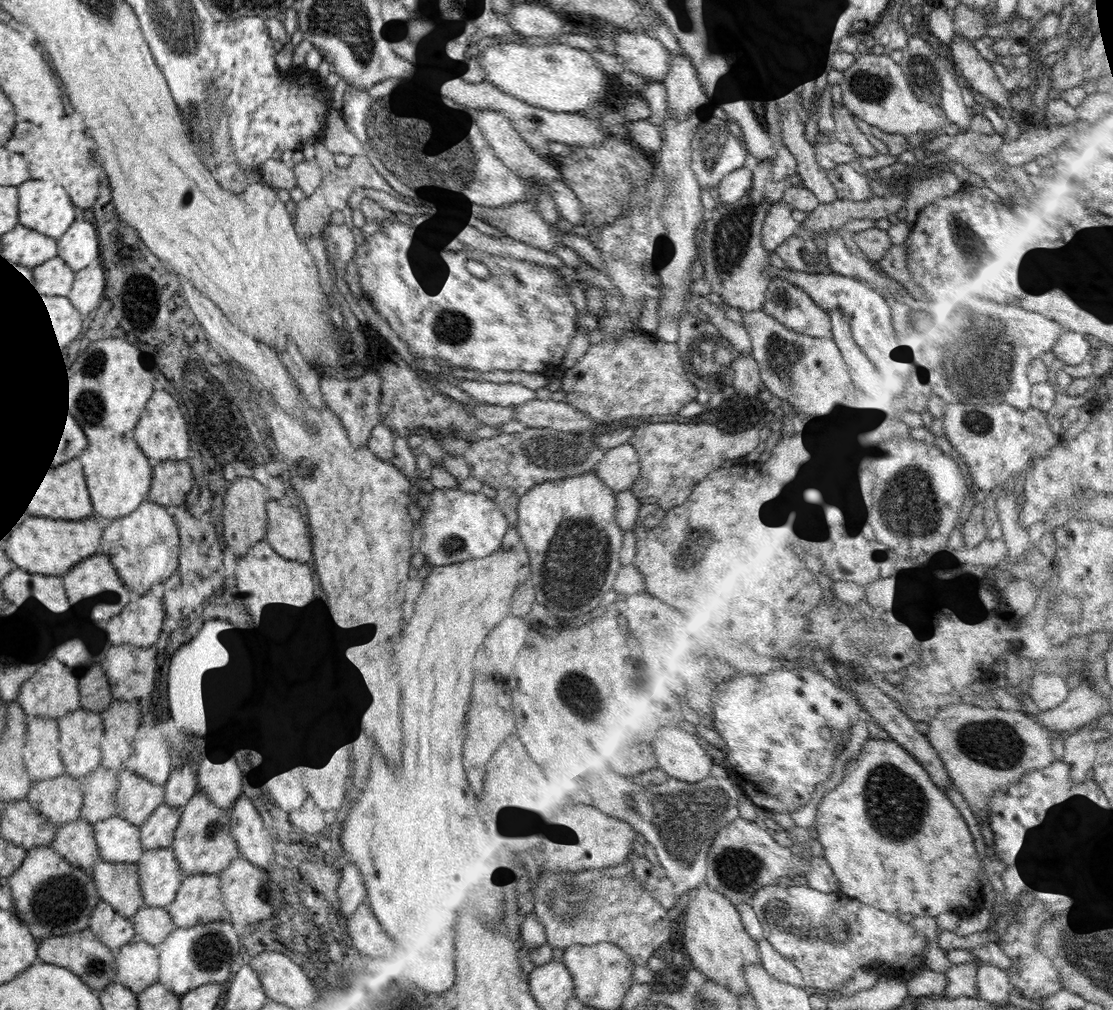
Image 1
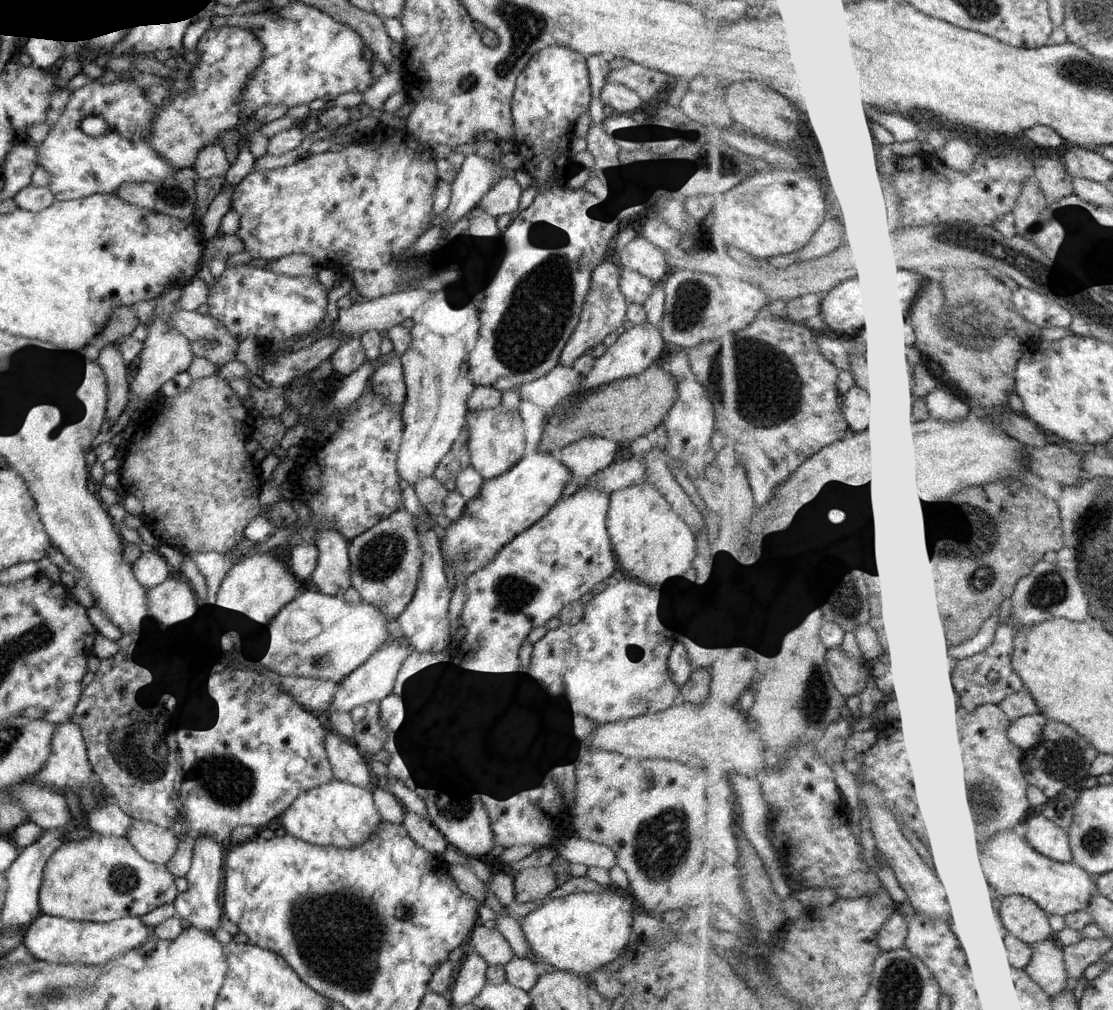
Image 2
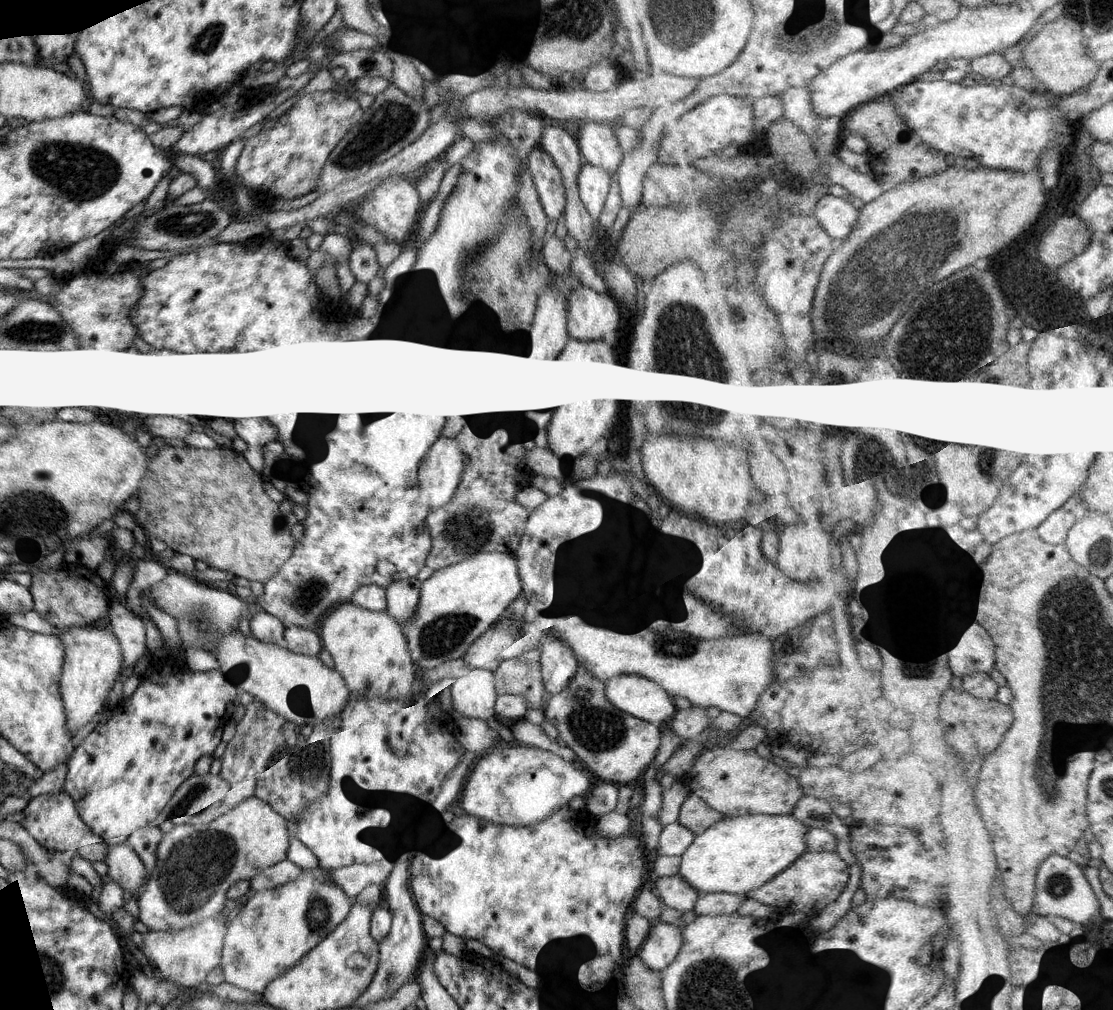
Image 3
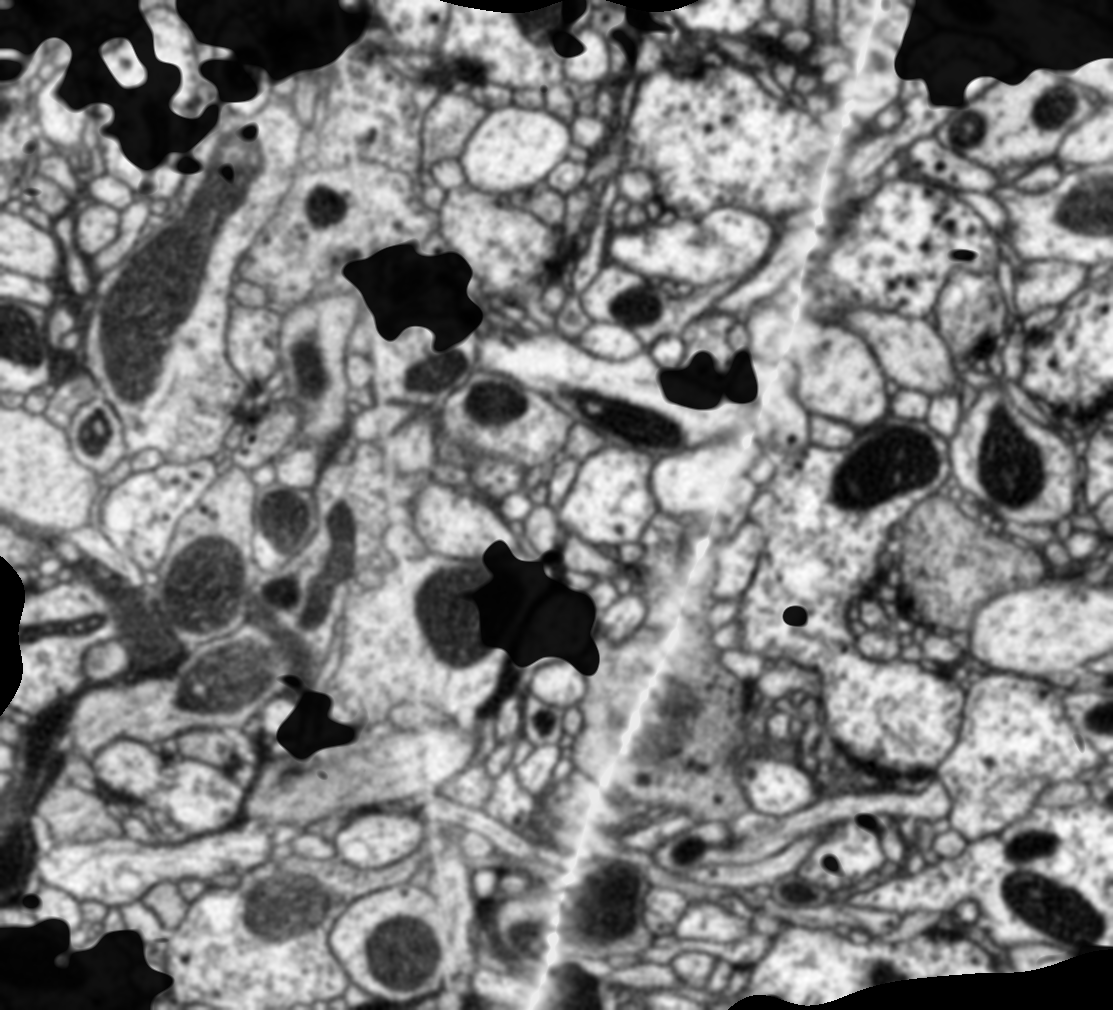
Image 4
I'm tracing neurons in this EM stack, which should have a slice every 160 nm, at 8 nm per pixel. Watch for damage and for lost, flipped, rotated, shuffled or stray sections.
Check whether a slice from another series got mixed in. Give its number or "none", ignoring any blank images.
1

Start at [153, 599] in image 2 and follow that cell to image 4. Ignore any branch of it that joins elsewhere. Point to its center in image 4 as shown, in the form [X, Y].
[910, 404]

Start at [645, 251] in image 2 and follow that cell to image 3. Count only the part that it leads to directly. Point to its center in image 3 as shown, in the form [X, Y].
[596, 144]

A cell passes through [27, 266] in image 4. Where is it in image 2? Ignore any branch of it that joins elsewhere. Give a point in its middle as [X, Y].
[1009, 863]

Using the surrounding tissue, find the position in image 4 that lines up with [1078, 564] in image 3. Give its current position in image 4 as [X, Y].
[122, 417]

